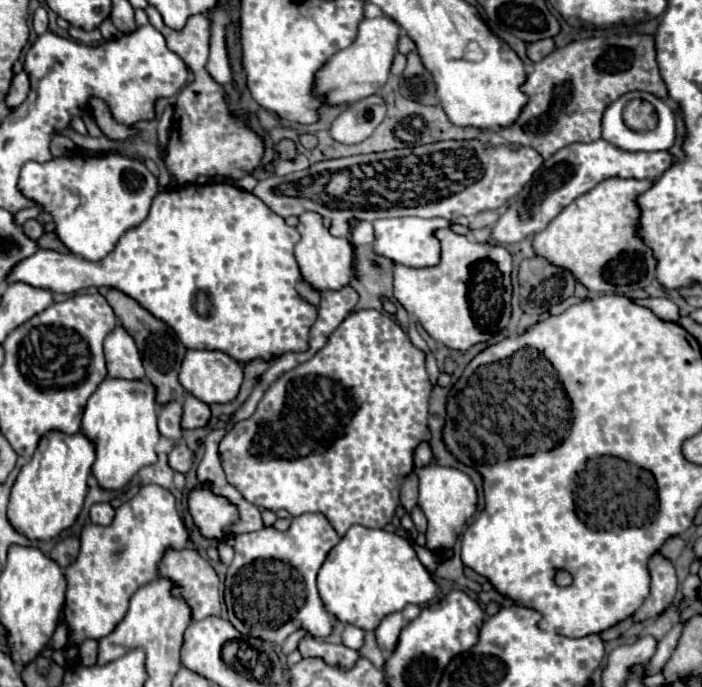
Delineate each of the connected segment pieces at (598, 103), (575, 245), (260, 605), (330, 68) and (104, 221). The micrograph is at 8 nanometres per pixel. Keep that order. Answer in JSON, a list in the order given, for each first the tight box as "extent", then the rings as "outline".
[{"extent":[497,33,671,159],"outline":[[[623,33],[613,37],[591,37],[583,41],[573,41],[547,55],[543,61],[535,63],[533,73],[527,75],[527,81],[521,89],[529,95],[529,101],[519,121],[509,129],[497,129],[497,135],[513,145],[533,147],[543,155],[543,159],[549,159],[555,151],[571,143],[591,143],[599,139],[603,111],[607,109],[609,103],[613,103],[615,99],[629,91],[647,91],[671,103],[671,97],[667,93],[667,87],[659,75],[659,67],[655,61],[655,37],[647,33]]]},{"extent":[535,179,657,295],"outline":[[[605,179],[569,203],[541,233],[535,235],[535,253],[553,265],[569,269],[589,291],[625,295],[655,281],[657,261],[651,247],[639,237],[641,209],[637,197],[651,187],[651,179]]]},{"extent":[225,513,339,645],"outline":[[[305,513],[293,519],[287,531],[277,531],[273,527],[265,527],[261,531],[245,533],[235,539],[235,557],[227,569],[225,577],[225,605],[231,625],[249,637],[263,639],[271,645],[283,645],[285,639],[297,629],[305,629],[311,637],[329,637],[335,625],[335,617],[325,609],[319,593],[317,593],[317,573],[327,559],[329,551],[339,543],[339,535],[329,525],[323,515]]]},{"extent":[315,15,399,105],"outline":[[[385,15],[375,19],[363,19],[359,23],[357,39],[349,47],[333,55],[317,73],[317,83],[315,83],[317,95],[327,105],[355,103],[369,95],[375,95],[389,77],[393,55],[397,53],[397,39],[399,39],[399,25],[393,19]]]},{"extent":[17,155,157,261],"outline":[[[67,155],[53,157],[45,163],[27,161],[21,169],[17,187],[27,199],[41,205],[43,211],[51,215],[61,243],[73,255],[87,261],[101,261],[105,255],[109,255],[121,235],[147,217],[151,201],[157,195],[157,179],[151,175],[151,171],[141,161],[123,155]]]}]

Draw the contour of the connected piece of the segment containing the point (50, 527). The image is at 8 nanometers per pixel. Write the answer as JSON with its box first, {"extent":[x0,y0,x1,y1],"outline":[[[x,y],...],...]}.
{"extent":[9,431,95,539],"outline":[[[49,431],[41,437],[41,443],[31,461],[19,471],[9,499],[11,525],[29,539],[53,539],[63,529],[71,527],[83,509],[87,495],[87,479],[91,465],[95,463],[95,443],[77,431],[77,435],[65,435],[61,431]]]}

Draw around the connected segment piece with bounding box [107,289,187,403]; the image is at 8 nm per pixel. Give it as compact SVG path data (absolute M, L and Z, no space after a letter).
M111 289L107 293L107 301L109 305L113 307L117 319L123 323L123 327L131 333L131 337L135 339L137 347L139 347L139 353L141 353L141 359L143 359L143 367L145 367L145 373L147 373L147 379L157 387L157 401L159 403L169 403L169 401L179 401L185 393L185 389L181 387L177 375L179 375L179 367L181 367L181 361L185 357L185 351L187 347L177 339L175 331L161 319L153 317L147 309L143 309L135 299L131 299L129 295L117 291L117 289Z

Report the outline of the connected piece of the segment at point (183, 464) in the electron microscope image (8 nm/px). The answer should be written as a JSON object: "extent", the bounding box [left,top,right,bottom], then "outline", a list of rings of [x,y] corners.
{"extent":[169,443,195,473],"outline":[[[179,443],[171,453],[169,453],[169,465],[179,471],[179,473],[187,473],[193,465],[193,459],[195,459],[195,453],[185,445],[185,443]]]}

